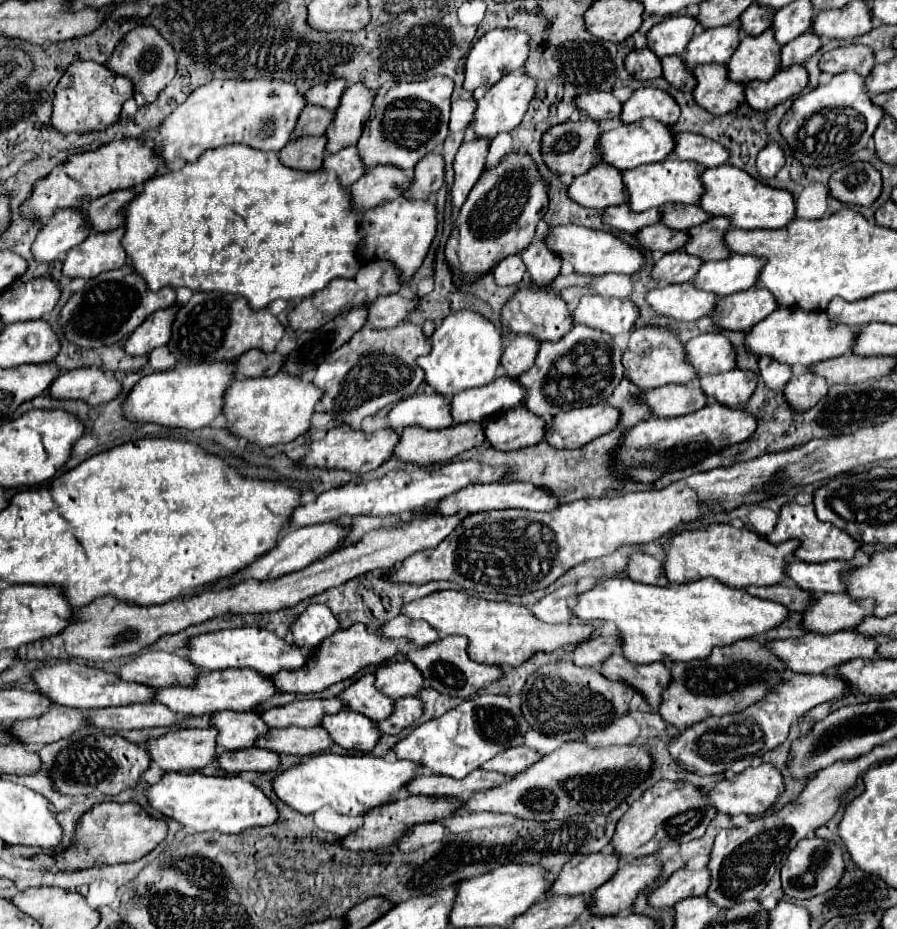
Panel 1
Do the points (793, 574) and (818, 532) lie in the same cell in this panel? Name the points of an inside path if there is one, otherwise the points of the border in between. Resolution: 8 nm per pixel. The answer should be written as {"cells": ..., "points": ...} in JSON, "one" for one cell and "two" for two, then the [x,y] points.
{"cells":"two","points":[[793,557],[793,560],[808,563],[821,563],[836,560],[852,564]]}

